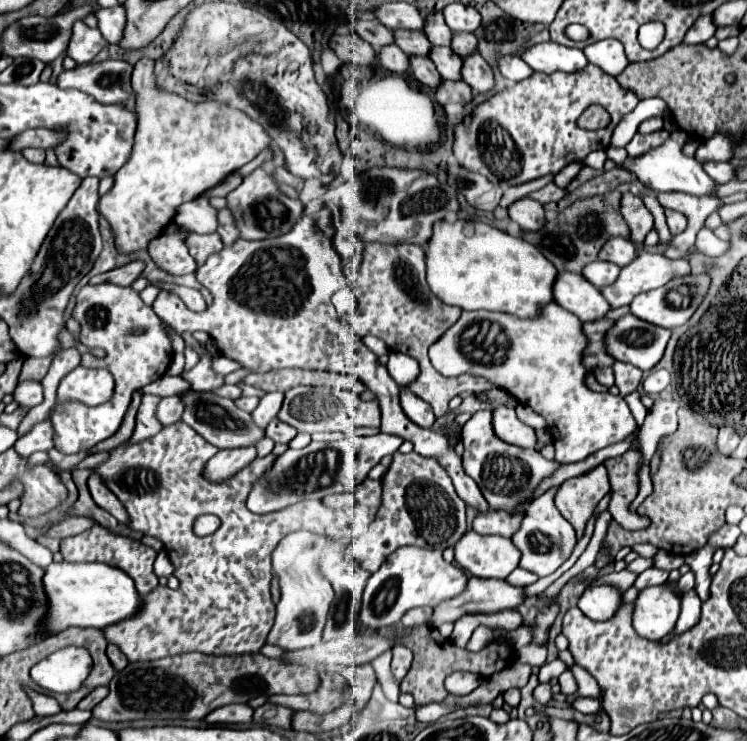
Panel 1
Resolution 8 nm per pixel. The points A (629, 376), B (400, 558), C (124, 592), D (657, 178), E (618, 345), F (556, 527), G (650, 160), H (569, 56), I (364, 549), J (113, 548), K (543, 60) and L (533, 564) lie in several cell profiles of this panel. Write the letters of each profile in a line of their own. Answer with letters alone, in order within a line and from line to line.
A
B
C
D G
E
F L
H K
I
J

